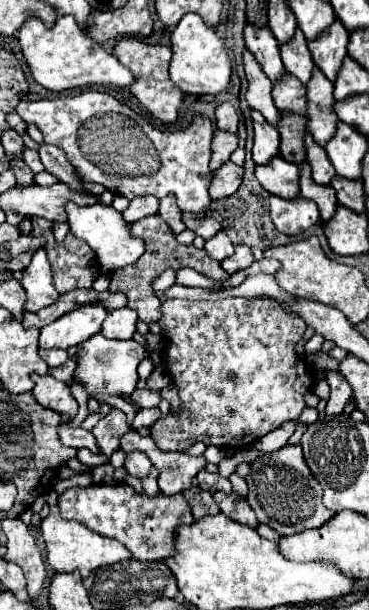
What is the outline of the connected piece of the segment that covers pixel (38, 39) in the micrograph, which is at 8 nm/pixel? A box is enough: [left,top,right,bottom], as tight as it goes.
[17,16,133,92]

